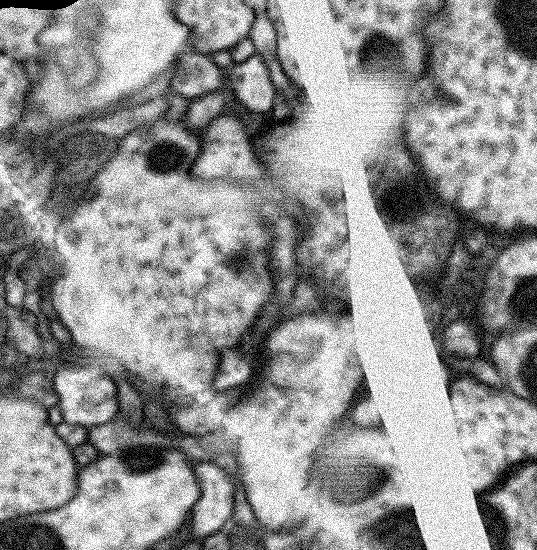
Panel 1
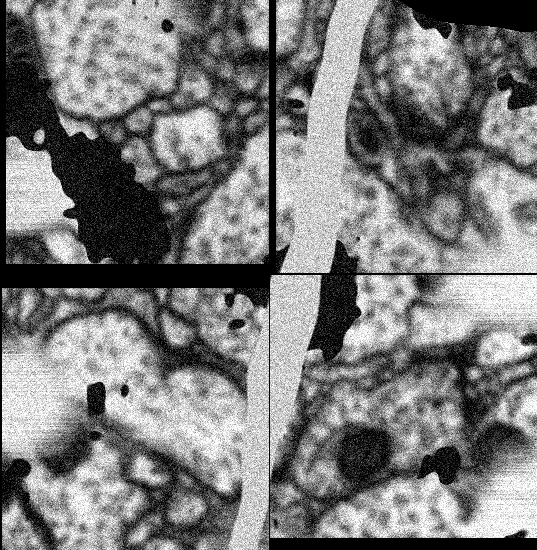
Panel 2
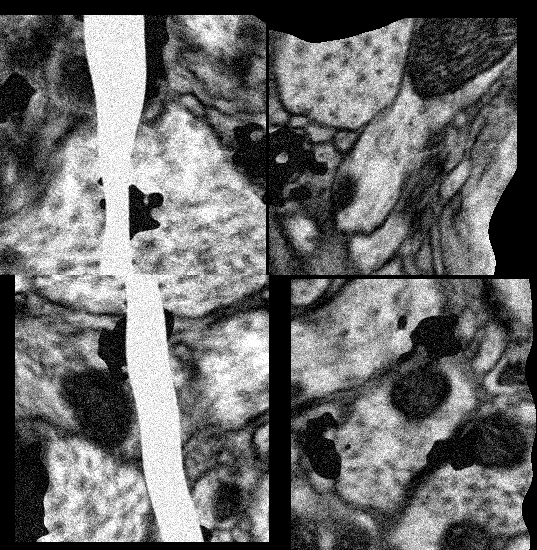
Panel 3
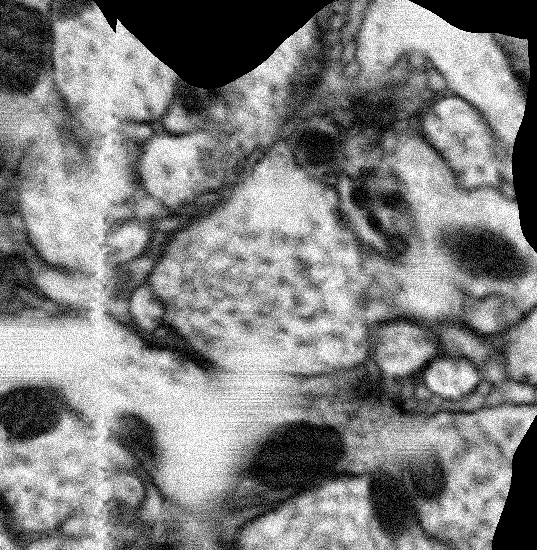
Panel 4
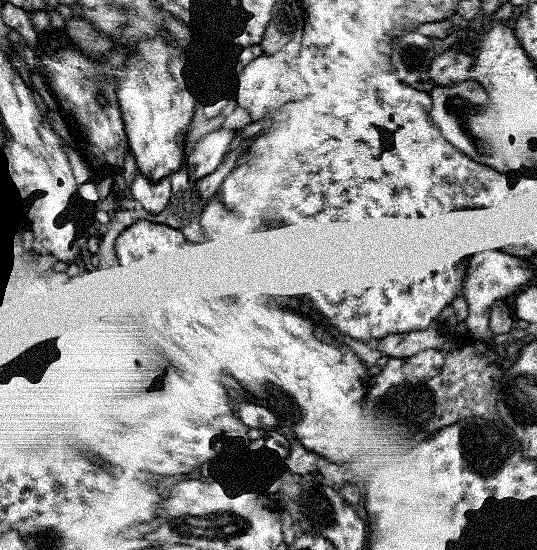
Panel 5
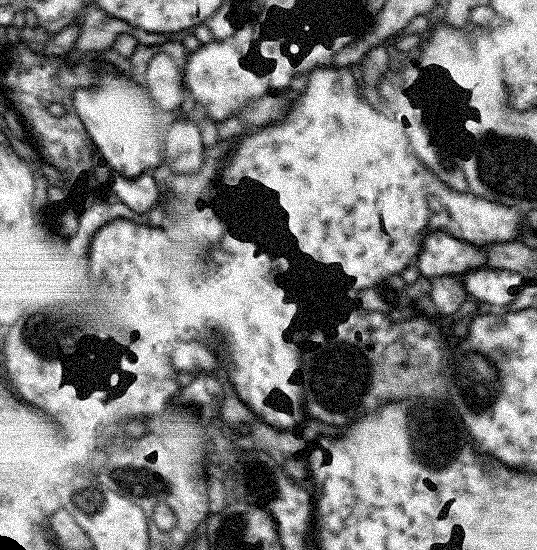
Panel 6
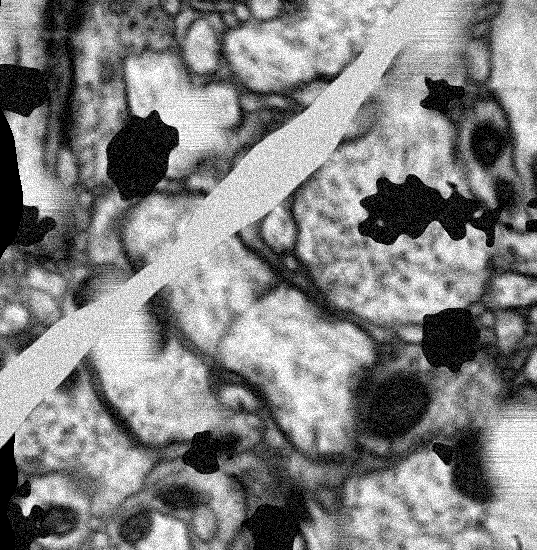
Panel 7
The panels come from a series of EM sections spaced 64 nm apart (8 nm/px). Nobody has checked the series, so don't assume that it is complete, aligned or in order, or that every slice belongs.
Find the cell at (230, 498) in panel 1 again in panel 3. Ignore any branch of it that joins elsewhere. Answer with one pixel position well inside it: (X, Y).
(367, 254)

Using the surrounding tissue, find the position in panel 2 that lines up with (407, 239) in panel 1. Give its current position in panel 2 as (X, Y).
(324, 449)

